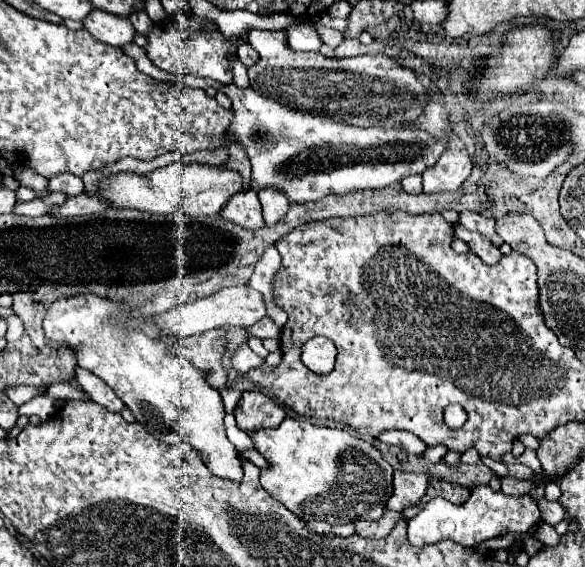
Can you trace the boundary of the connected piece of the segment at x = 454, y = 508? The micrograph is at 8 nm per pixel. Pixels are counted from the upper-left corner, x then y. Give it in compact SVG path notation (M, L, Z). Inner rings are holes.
M489 485L476 486L472 489L472 495L466 503L454 505L450 501L442 501L442 497L436 497L426 503L426 507L410 519L410 543L412 545L430 545L444 539L456 541L460 545L473 547L506 533L528 533L534 525L540 523L540 511L532 497L512 497L501 491L495 492Z

